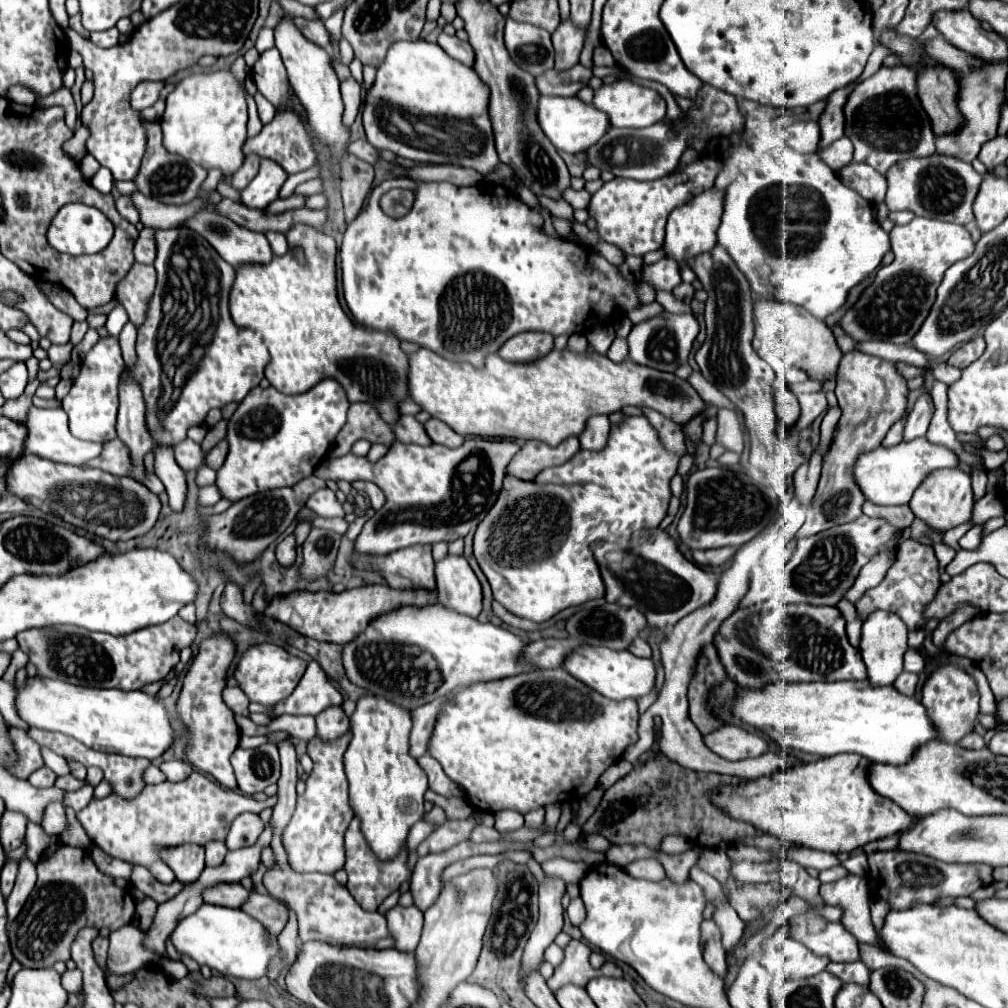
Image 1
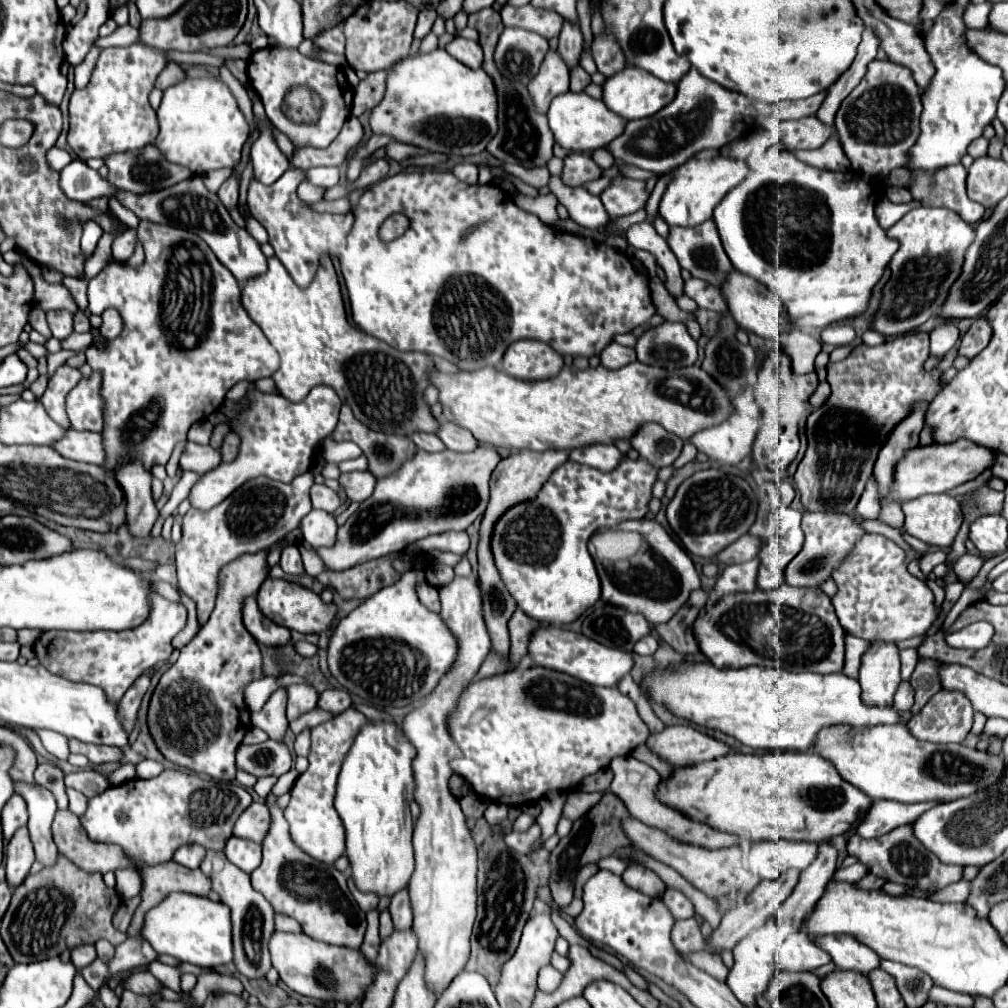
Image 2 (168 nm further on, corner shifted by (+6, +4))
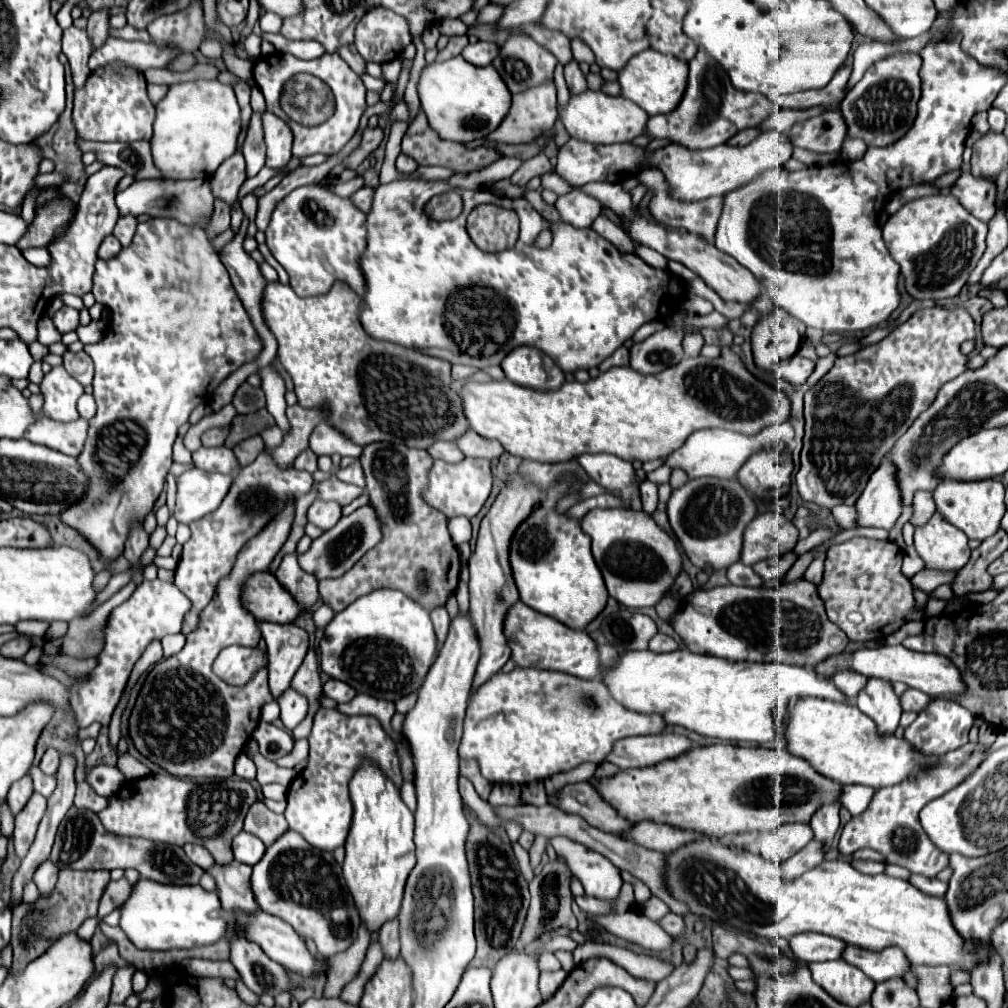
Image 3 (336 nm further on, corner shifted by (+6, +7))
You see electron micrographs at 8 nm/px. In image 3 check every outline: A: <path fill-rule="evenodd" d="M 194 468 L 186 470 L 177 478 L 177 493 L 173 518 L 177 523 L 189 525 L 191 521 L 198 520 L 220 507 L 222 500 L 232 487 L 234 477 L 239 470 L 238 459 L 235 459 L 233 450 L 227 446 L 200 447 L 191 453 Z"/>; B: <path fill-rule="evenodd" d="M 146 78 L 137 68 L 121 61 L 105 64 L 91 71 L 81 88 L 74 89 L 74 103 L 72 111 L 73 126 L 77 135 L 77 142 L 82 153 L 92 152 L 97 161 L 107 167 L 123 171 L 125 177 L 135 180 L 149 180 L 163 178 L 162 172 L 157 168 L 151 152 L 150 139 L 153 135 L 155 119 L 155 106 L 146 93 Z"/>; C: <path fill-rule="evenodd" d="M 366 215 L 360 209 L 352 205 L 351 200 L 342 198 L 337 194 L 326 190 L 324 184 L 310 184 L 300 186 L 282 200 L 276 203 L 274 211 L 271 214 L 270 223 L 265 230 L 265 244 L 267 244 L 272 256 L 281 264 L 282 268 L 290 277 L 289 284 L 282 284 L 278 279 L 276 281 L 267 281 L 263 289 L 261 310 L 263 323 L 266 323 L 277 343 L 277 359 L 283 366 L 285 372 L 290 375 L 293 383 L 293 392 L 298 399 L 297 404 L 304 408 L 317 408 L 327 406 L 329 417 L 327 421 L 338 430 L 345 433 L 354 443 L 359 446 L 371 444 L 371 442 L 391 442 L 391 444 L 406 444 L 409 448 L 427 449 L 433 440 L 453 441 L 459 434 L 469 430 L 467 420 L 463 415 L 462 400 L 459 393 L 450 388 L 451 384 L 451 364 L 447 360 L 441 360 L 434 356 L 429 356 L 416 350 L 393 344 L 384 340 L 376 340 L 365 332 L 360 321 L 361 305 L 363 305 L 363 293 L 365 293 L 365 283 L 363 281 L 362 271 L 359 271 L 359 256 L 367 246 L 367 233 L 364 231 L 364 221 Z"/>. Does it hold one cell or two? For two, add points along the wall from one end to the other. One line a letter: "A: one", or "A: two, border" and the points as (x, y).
A: two, border (194, 467), (207, 471), (219, 473), (233, 472), (235, 474)
B: two, border (77, 139), (81, 138), (92, 142), (128, 142), (142, 139), (148, 141)
C: two, border (289, 282), (299, 296), (306, 296), (323, 293), (336, 280), (341, 280), (360, 297)

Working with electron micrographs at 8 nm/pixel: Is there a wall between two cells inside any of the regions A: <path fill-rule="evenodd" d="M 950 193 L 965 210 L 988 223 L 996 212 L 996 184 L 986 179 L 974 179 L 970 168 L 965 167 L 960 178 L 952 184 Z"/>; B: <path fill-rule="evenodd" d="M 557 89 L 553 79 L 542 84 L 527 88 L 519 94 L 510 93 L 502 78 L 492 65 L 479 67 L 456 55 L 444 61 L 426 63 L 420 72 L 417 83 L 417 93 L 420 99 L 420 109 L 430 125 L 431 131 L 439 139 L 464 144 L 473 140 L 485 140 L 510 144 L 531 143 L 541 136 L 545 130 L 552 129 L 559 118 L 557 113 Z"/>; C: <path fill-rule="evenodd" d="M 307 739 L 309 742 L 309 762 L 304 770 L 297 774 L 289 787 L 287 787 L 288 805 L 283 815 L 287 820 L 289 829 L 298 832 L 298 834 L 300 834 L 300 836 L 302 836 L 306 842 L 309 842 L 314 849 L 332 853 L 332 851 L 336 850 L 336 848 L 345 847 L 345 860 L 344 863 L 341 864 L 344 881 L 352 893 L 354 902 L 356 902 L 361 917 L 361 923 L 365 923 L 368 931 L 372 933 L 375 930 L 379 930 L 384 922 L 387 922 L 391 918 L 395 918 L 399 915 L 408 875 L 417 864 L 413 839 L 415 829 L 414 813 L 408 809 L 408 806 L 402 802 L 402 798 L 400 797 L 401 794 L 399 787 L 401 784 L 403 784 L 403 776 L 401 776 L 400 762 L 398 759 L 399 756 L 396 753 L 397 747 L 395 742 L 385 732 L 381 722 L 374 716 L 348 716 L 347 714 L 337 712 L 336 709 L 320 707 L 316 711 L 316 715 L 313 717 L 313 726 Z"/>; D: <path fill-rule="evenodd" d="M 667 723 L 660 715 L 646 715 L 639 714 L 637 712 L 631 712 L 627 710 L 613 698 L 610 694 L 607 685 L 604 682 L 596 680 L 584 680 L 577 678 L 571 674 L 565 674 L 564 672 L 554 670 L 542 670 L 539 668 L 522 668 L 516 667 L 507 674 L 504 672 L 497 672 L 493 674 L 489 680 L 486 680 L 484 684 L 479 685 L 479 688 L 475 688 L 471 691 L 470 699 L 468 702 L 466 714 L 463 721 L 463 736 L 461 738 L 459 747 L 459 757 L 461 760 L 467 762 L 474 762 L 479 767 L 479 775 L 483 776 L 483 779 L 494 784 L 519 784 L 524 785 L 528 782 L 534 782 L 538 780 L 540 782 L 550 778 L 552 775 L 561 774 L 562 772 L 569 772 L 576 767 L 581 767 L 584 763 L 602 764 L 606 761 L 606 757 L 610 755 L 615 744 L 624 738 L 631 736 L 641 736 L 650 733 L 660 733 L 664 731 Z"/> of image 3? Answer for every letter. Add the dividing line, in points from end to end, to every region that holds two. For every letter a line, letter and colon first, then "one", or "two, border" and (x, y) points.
A: one
B: two, border (512, 95), (507, 113), (487, 138)
C: two, border (398, 787), (370, 756), (363, 756), (358, 761), (348, 783), (352, 812), (345, 846)
D: one

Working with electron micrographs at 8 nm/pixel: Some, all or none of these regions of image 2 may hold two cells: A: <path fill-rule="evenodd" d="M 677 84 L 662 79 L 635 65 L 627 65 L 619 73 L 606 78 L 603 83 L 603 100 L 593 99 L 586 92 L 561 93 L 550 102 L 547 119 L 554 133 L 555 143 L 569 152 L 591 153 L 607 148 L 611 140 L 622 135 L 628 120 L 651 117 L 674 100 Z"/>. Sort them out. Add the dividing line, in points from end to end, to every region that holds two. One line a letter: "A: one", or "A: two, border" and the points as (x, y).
A: two, border (603, 100), (612, 111), (629, 119)

